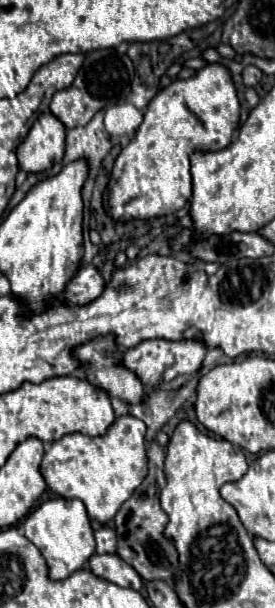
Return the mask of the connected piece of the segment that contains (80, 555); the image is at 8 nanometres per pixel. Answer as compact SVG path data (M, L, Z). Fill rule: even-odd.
M55 497L55 499L43 501L37 509L33 509L25 517L23 535L43 553L49 565L51 579L67 579L73 571L83 569L89 557L95 553L95 539L93 539L89 515L85 505L79 499Z

